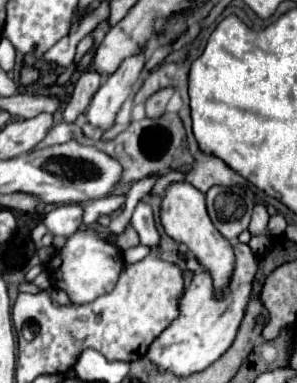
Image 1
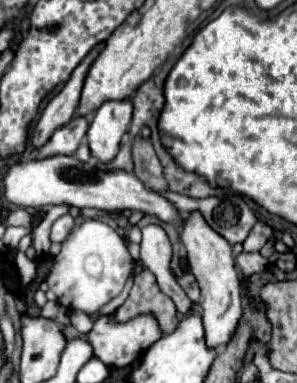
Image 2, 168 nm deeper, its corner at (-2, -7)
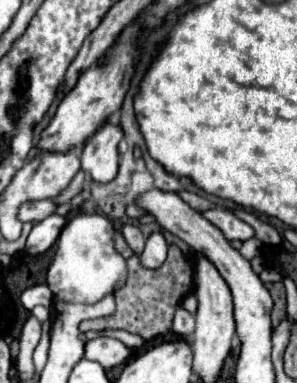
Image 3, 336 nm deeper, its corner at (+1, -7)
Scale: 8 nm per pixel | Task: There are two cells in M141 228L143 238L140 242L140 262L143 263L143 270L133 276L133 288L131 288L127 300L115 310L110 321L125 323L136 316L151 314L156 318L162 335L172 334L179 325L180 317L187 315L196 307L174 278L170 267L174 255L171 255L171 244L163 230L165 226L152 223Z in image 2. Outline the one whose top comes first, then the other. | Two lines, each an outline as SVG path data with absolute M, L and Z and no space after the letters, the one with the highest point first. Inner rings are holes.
M156 223L141 227L143 238L140 242L140 262L156 277L159 289L175 303L178 317L187 315L196 308L183 288L178 284L170 267L174 259L171 244L165 234L165 226Z
M143 267L133 276L133 288L122 306L111 315L112 323L125 323L136 316L151 314L156 318L162 335L172 334L179 325L175 303L159 289L156 277Z

